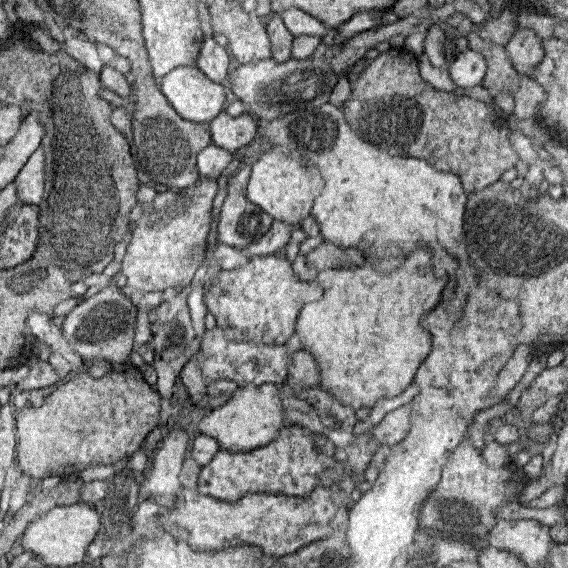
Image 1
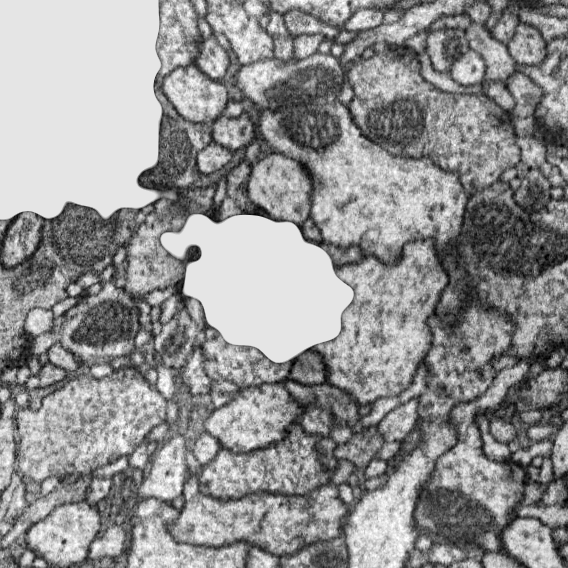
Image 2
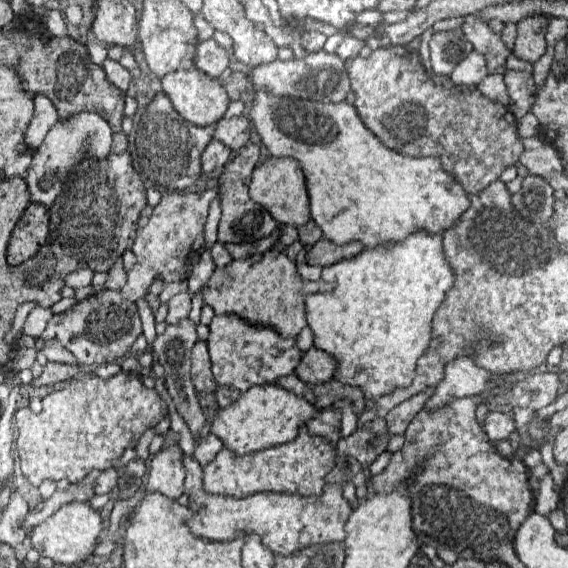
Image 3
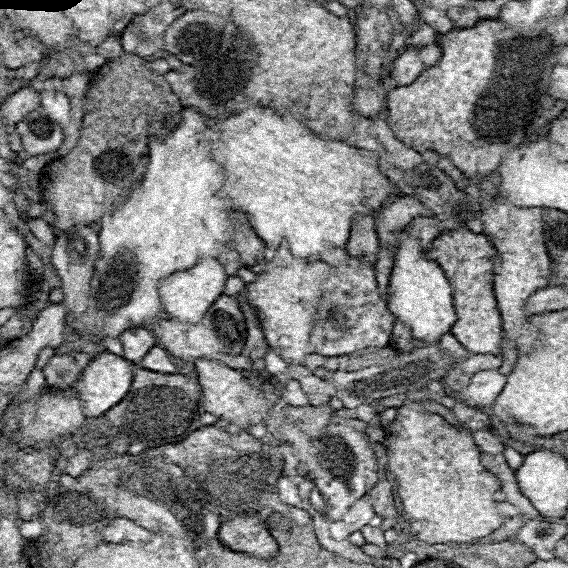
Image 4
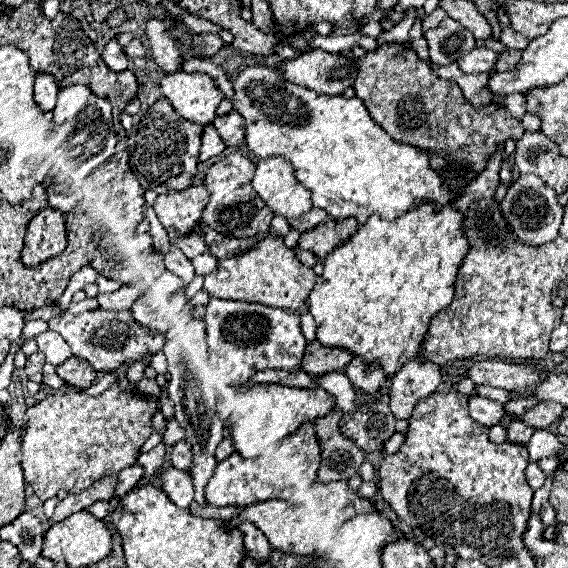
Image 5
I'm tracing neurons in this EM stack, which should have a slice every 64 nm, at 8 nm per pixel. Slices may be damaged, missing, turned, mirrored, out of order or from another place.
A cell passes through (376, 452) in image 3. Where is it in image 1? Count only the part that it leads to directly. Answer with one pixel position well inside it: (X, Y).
(358, 457)

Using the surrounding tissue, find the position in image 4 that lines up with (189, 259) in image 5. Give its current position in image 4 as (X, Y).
(271, 375)

